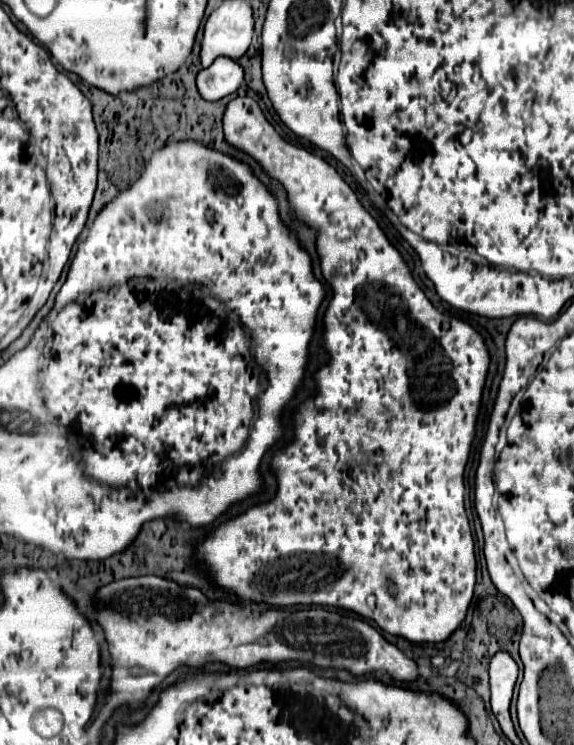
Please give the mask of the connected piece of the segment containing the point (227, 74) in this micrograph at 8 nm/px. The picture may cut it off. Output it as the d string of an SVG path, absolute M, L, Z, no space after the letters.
M218 57L208 69L198 73L196 85L206 101L218 101L234 93L244 81L244 69L230 57Z

